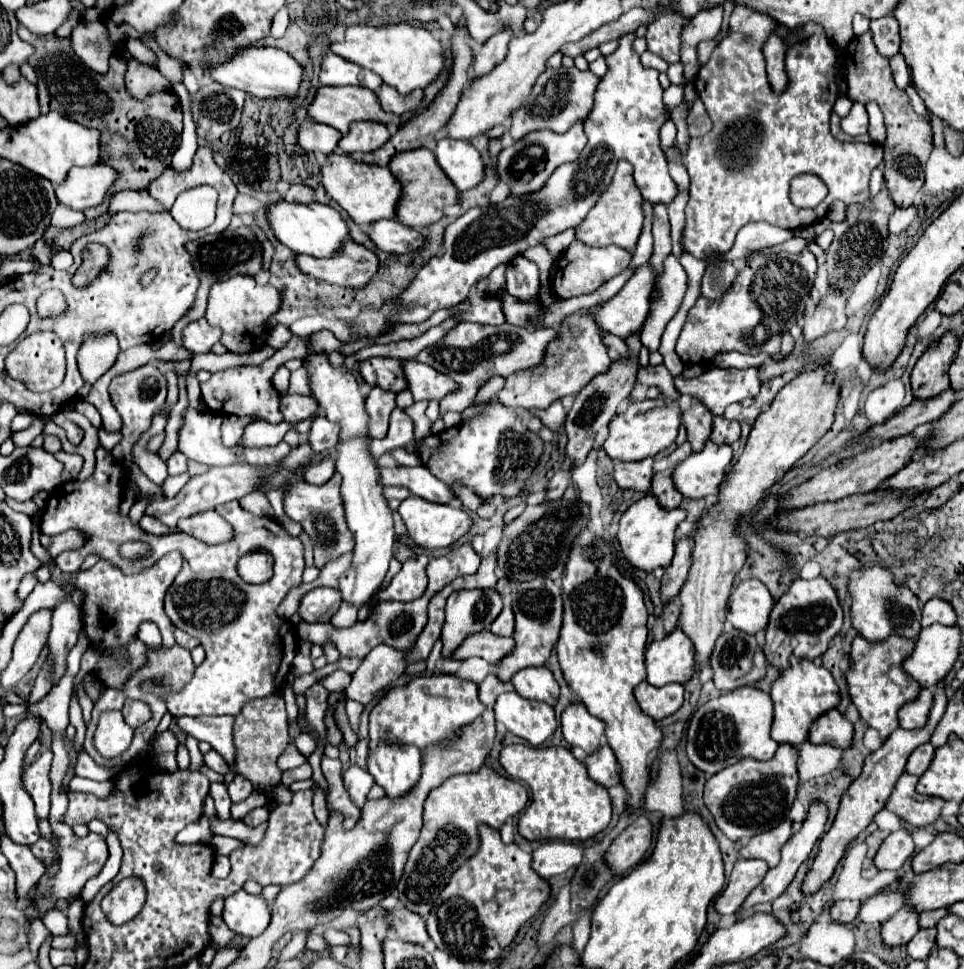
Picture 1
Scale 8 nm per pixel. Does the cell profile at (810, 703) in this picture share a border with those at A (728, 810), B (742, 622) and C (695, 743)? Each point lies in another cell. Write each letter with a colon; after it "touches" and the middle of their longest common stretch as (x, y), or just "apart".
A: touches (789, 744)
B: apart
C: touches (772, 719)

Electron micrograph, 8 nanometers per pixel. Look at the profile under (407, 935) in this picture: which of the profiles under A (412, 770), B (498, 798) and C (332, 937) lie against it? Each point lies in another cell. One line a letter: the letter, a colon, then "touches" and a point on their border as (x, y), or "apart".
A: apart
B: touches (412, 911)
C: apart

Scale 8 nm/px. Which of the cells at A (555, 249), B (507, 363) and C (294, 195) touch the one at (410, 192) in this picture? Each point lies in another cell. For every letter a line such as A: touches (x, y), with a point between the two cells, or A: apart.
A: apart
B: apart
C: apart

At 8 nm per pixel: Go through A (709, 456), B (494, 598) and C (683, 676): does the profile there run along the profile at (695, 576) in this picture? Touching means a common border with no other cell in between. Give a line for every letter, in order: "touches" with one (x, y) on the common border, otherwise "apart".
A: touches (722, 481)
B: apart
C: touches (691, 642)

